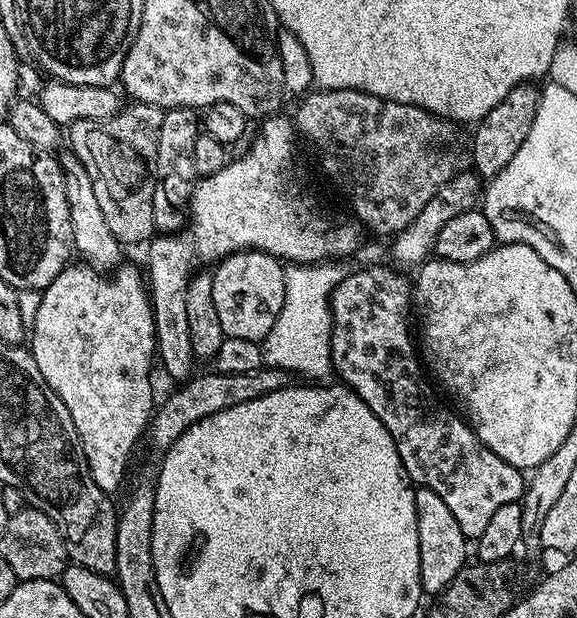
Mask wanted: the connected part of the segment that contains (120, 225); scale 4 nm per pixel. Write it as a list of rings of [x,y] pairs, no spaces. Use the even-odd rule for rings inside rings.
[[[134,103],[131,106],[131,109],[130,106],[123,108],[122,112],[107,121],[73,121],[68,127],[69,148],[78,156],[80,163],[84,163],[92,179],[92,187],[96,187],[96,200],[100,203],[100,211],[104,211],[104,220],[123,247],[138,245],[141,241],[149,242],[156,233],[152,219],[152,191],[156,187],[156,139],[160,139],[160,123],[164,112],[155,105]],[[126,129],[142,129],[142,133],[150,129],[150,137],[138,137],[138,141],[130,141],[130,137],[126,137]]]

